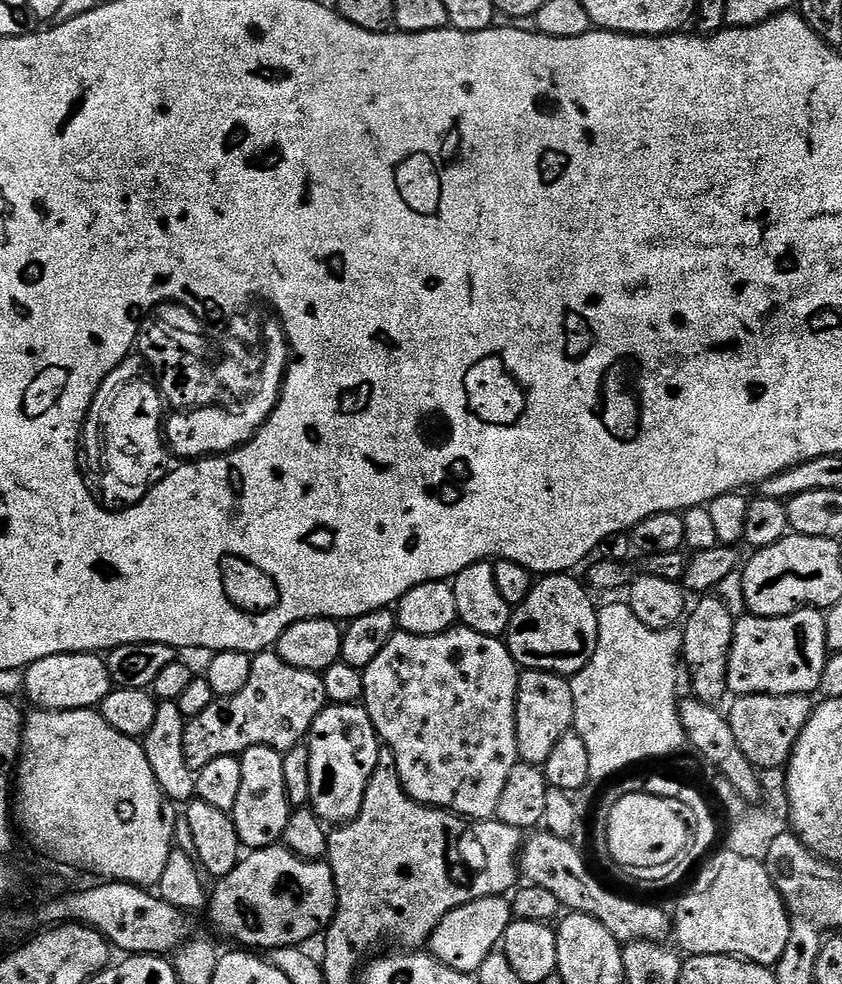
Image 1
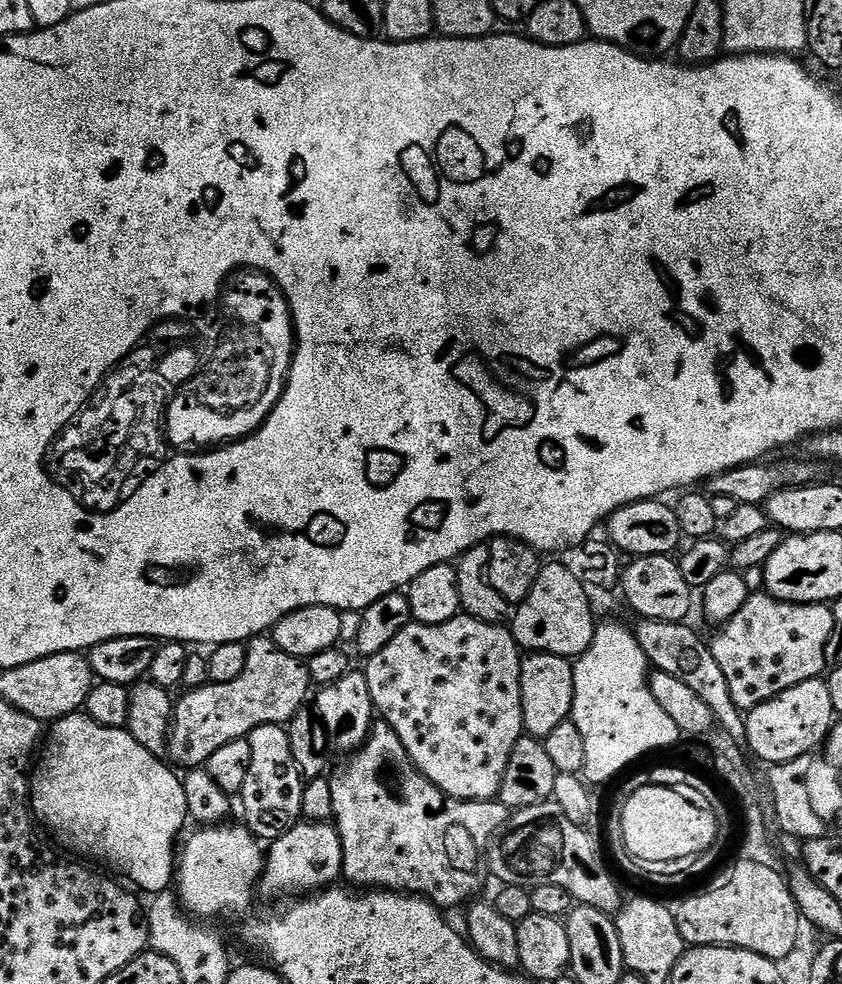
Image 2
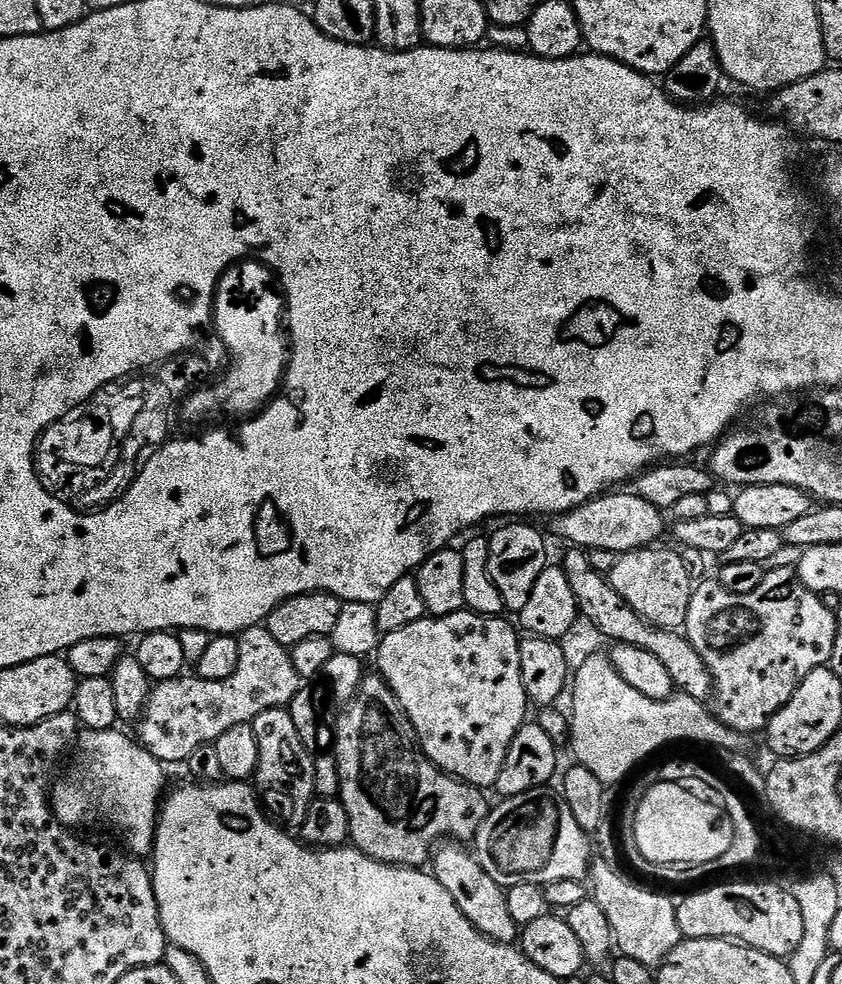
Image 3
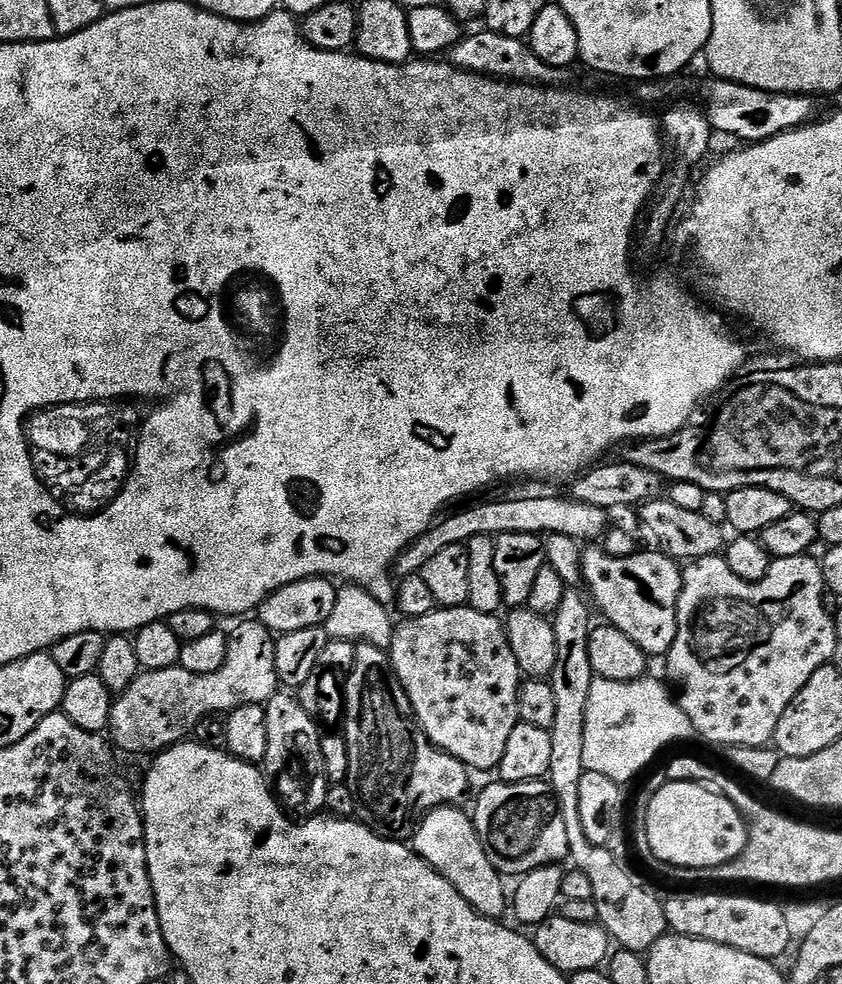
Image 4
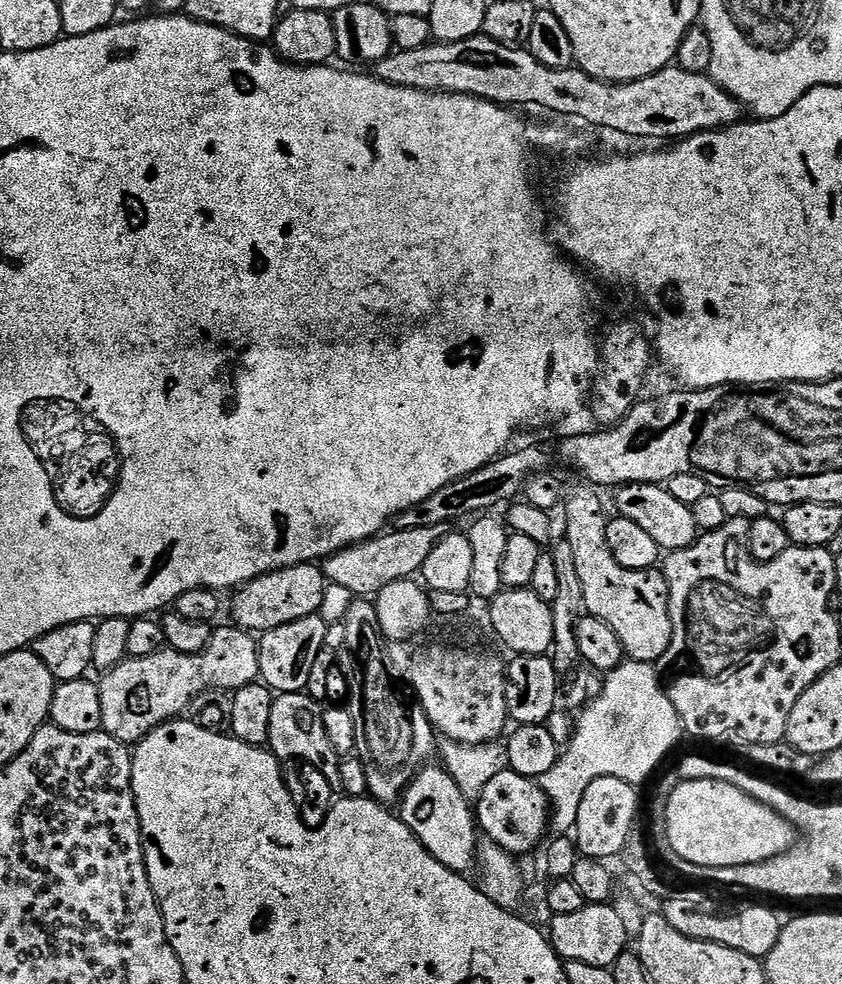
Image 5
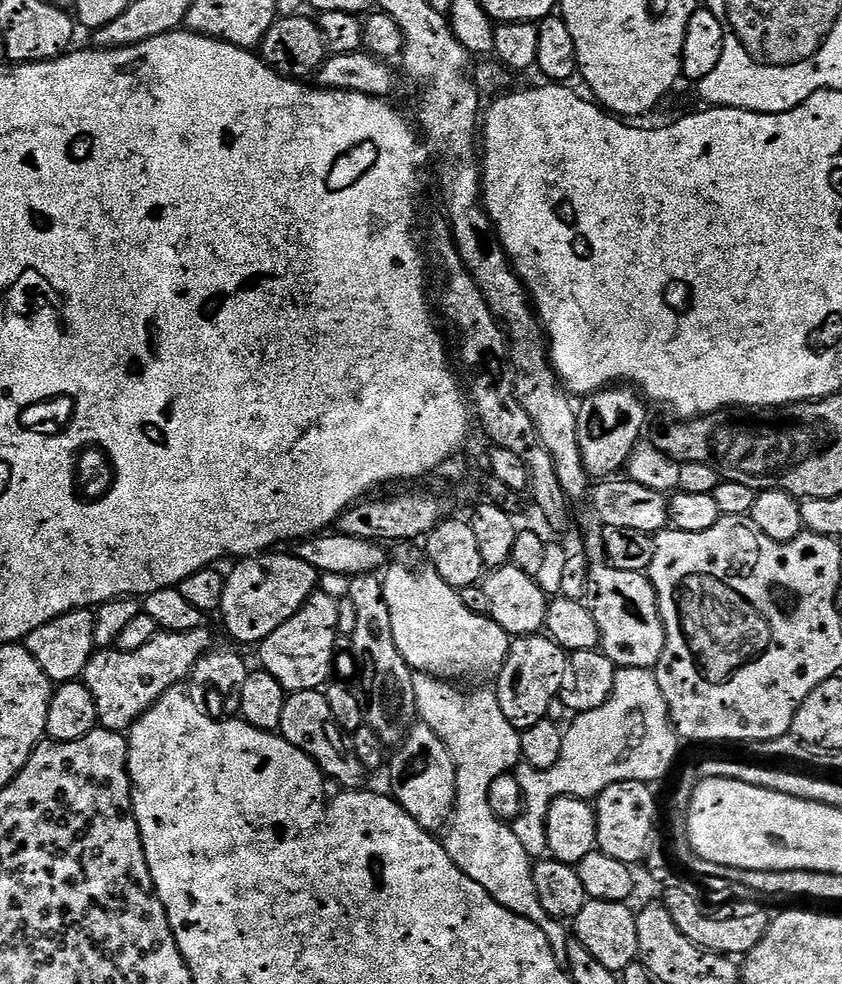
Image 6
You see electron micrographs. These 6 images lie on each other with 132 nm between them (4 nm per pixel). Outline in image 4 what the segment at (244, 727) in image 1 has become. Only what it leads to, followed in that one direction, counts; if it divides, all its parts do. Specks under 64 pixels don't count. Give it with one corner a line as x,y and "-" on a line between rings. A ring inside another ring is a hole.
244,618
237,624
240,625
228,632
226,662
222,662
222,670
214,670
214,674
190,674
190,670
182,670
177,666
153,672
141,671
139,678
113,699
108,732
111,743
121,753
133,752
136,756
144,756
147,752
159,754
176,744
185,743
193,735
195,727
207,716
227,714
238,706
265,705
271,696
276,695
281,687
278,666
274,666
277,637
256,618

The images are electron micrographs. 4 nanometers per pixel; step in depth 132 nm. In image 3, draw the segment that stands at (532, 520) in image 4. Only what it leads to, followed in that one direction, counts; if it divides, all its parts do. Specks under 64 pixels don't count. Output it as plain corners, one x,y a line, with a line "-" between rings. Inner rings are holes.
616,490
590,499
579,508
572,508
555,517
551,524
562,539
569,540
569,545
583,550
593,548
596,552
623,554
655,545
664,532
664,516
661,509
650,506
650,502
638,498
632,491

